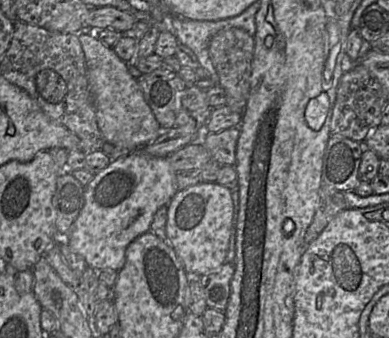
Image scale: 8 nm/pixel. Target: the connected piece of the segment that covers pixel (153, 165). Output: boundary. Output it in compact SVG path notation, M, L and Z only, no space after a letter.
M135 149L124 158L112 161L106 168L95 174L85 186L85 203L78 217L73 222L68 234L55 234L59 244L67 242L69 246L86 261L88 267L99 271L110 268L121 270L126 262L126 249L138 236L150 230L154 215L159 208L168 205L179 191L176 179L177 171L173 169L168 158L155 157L143 149Z

